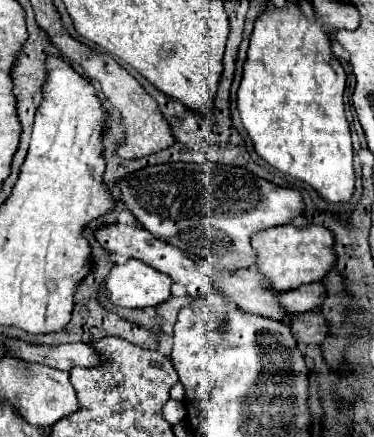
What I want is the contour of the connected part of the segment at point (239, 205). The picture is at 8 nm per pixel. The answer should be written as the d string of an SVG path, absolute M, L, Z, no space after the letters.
M182 162L146 166L126 176L120 186L128 210L148 232L184 252L202 256L216 268L254 266L256 252L250 246L250 238L260 230L288 224L304 212L304 200L298 190L280 188L238 166Z

